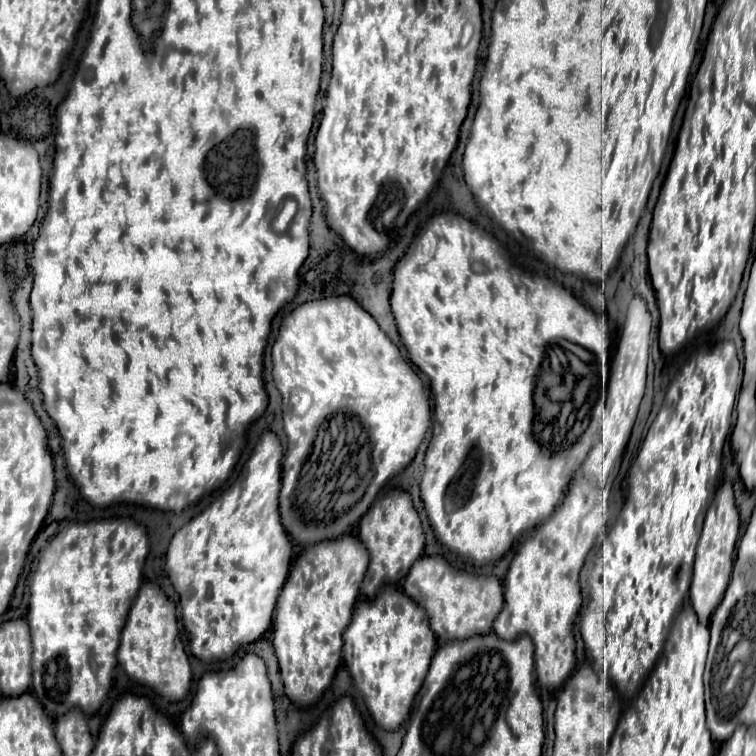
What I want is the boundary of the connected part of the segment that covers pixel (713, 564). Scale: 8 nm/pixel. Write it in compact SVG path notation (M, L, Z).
M722 481L718 491L714 493L714 499L706 511L702 535L696 547L696 561L694 561L694 575L692 575L692 585L690 585L690 603L700 617L700 621L708 623L712 611L718 607L722 601L722 595L728 587L732 563L734 563L734 547L738 541L738 529L740 529L740 517L738 517L738 507L734 501L732 485L730 481Z

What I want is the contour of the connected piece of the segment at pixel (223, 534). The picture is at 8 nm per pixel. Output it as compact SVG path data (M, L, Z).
M264 431L254 445L248 461L244 463L244 477L236 477L232 487L228 487L204 511L182 525L170 541L166 553L166 573L180 595L182 619L190 635L192 653L202 661L230 657L240 645L256 641L272 625L276 597L286 581L292 561L292 541L290 535L284 531L278 513L282 471L280 461L282 445L278 435L272 431Z

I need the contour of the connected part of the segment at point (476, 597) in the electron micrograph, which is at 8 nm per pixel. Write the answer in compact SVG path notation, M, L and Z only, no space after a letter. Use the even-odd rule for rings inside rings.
M424 555L416 559L408 579L404 579L404 593L410 595L430 617L430 627L438 639L466 639L474 633L488 633L496 615L502 609L502 583L494 575L472 575L452 567L440 555Z

